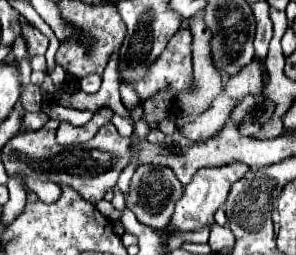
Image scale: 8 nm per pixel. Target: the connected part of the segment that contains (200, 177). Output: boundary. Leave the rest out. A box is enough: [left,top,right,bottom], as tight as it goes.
[172,164,250,230]

